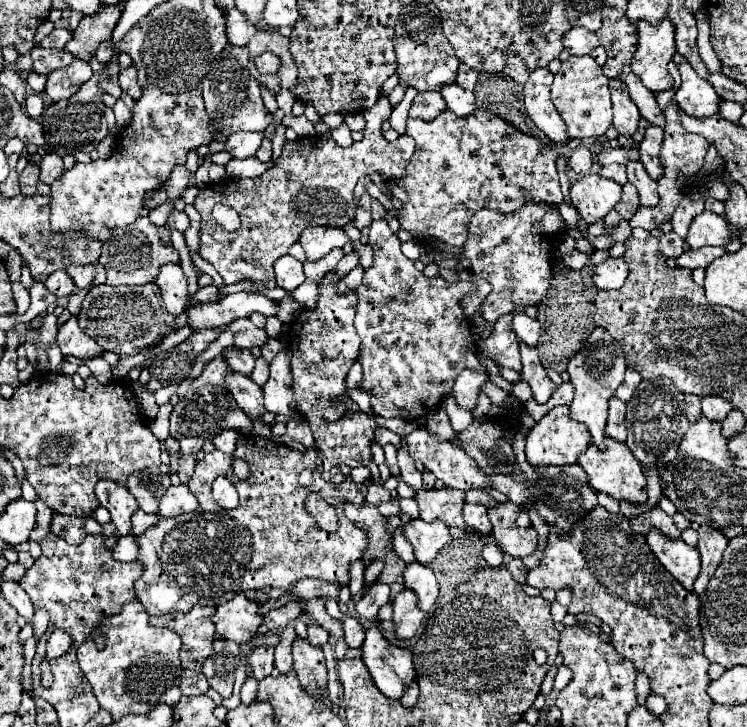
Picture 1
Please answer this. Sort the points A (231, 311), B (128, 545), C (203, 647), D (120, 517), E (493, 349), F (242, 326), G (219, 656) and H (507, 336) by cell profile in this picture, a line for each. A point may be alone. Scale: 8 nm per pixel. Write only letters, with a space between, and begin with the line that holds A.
A
B
C
D
E H
F
G

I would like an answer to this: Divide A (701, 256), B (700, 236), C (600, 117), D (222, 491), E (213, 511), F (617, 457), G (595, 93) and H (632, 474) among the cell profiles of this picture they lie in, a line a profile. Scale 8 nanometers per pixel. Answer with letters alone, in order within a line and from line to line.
A
B
C G
D
E
F H

